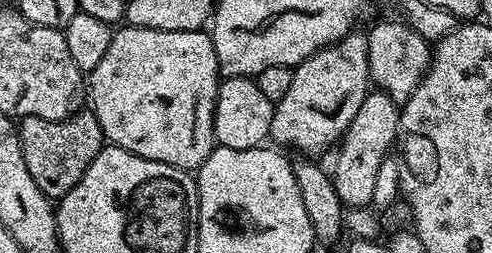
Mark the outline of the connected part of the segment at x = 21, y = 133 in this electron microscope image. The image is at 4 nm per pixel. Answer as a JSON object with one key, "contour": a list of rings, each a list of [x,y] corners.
{"contour":[[[75,113],[65,122],[48,122],[39,118],[23,118],[18,126],[18,139],[24,152],[24,164],[28,164],[28,172],[32,172],[32,180],[51,200],[60,200],[84,176],[88,164],[96,160],[102,151],[104,139],[100,124],[93,113]]]}

